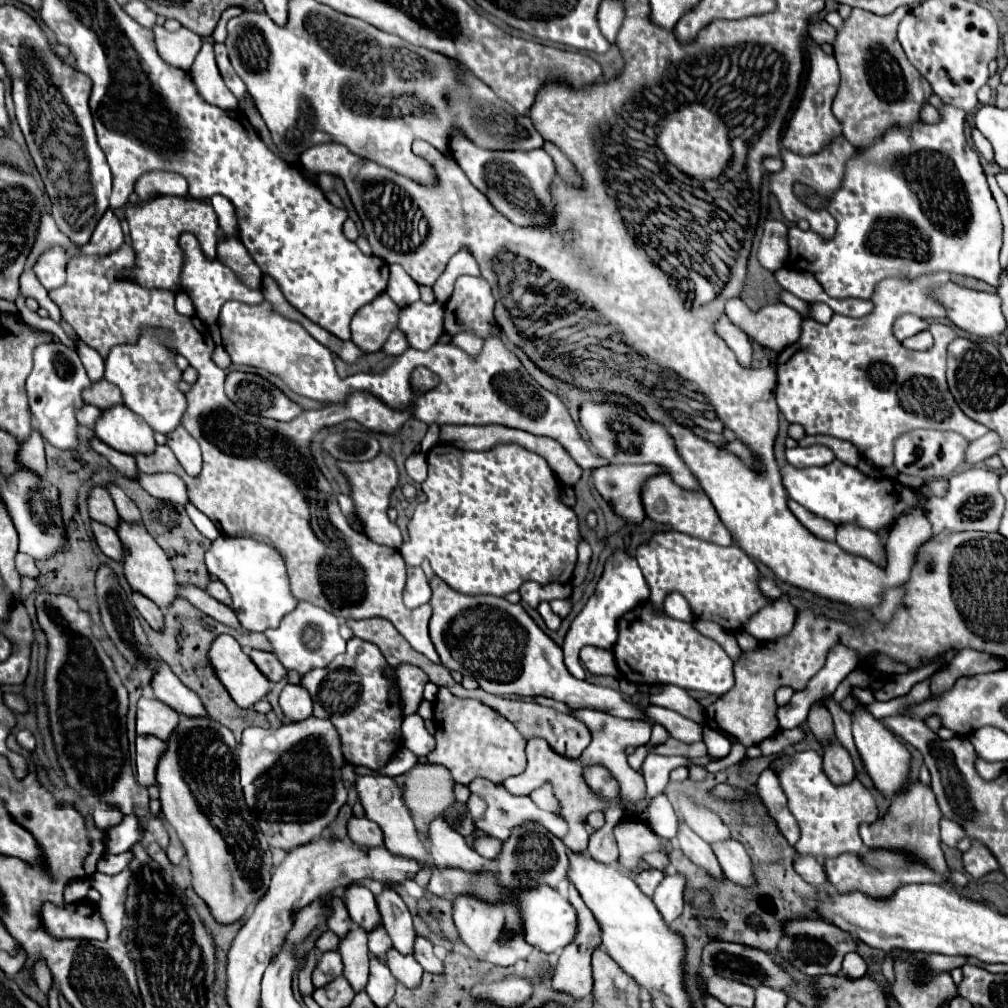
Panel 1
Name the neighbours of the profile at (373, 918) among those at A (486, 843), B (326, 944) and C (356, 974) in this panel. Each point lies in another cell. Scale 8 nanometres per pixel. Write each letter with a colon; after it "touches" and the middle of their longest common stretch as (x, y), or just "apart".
A: apart
B: apart
C: touches (362, 928)

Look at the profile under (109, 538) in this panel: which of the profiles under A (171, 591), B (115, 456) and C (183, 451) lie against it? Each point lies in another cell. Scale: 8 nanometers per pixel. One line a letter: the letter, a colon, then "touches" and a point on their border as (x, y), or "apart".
A: touches (121, 544)
B: apart
C: apart

